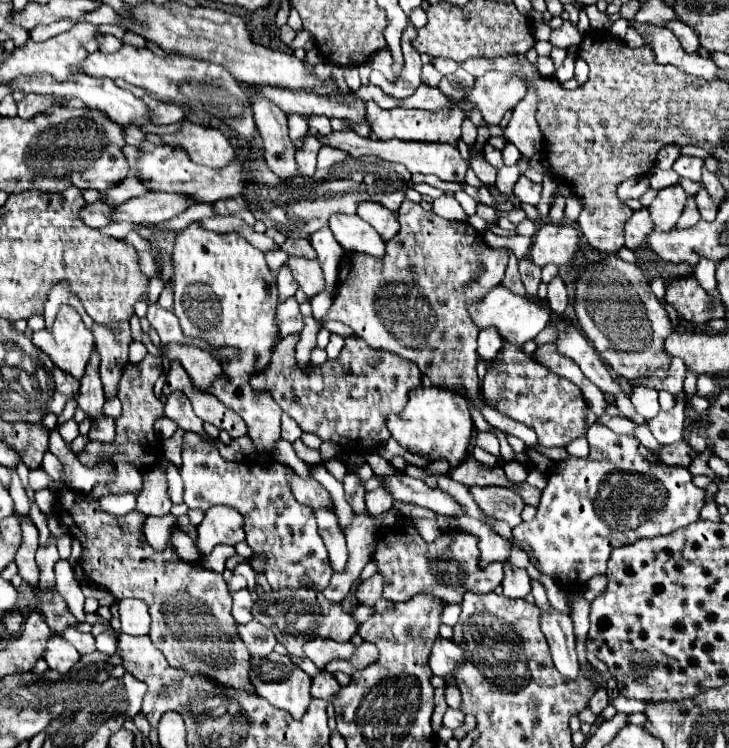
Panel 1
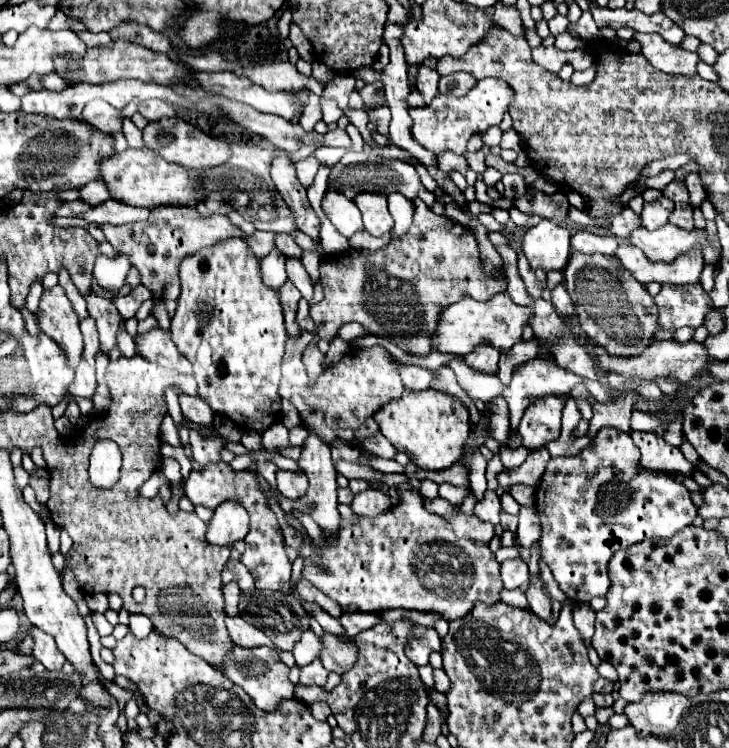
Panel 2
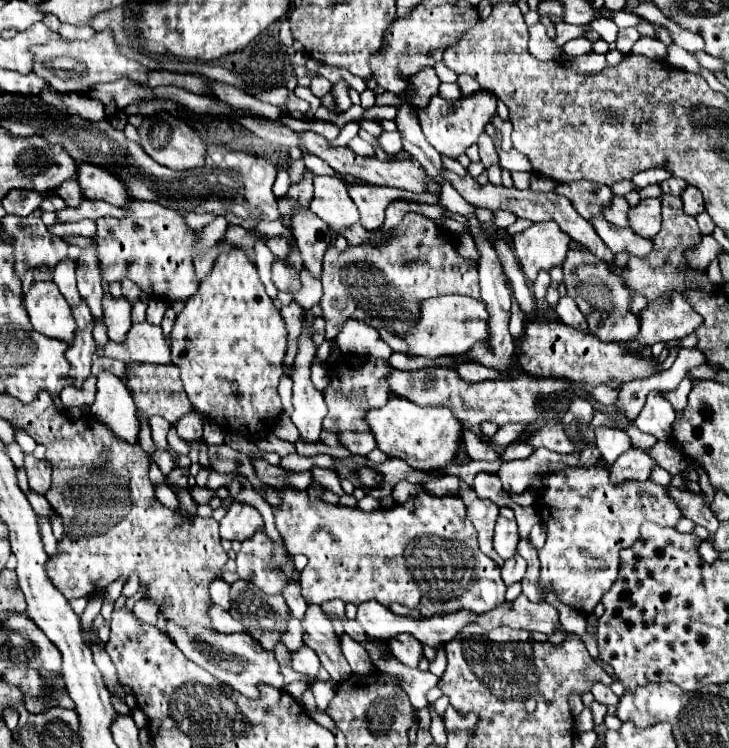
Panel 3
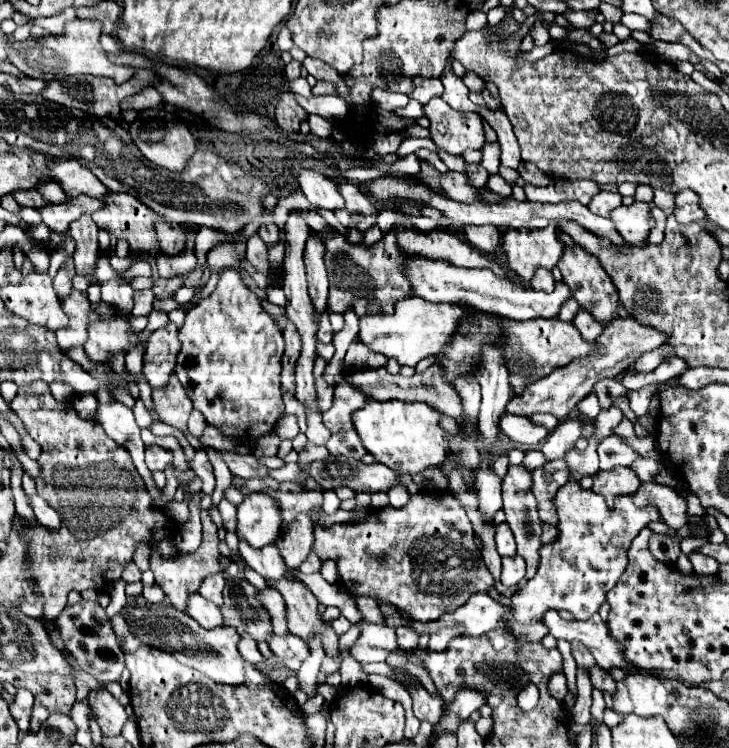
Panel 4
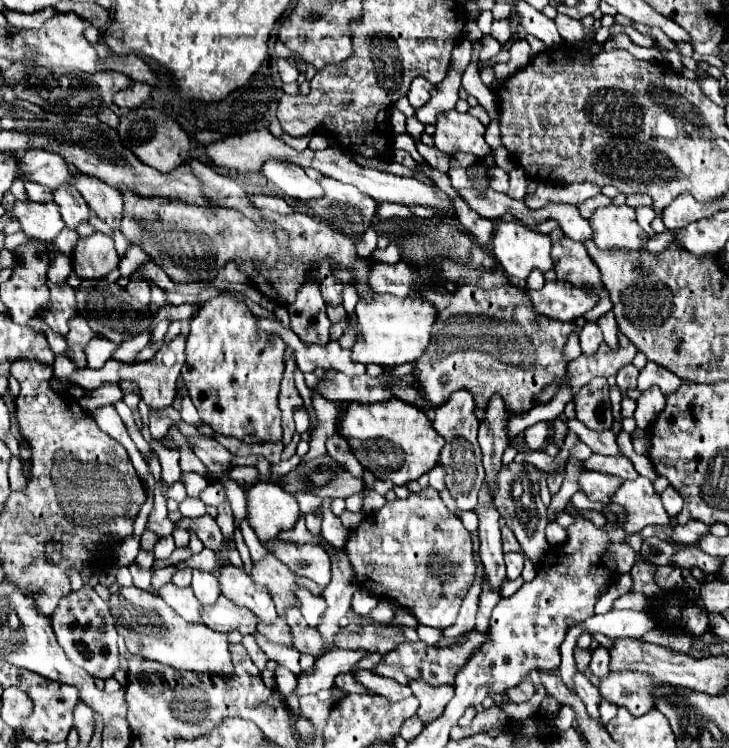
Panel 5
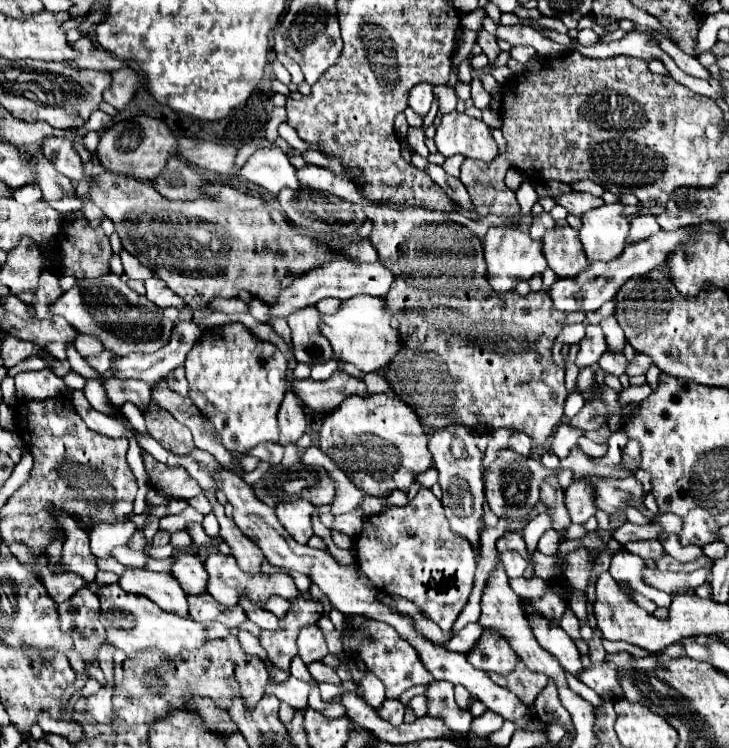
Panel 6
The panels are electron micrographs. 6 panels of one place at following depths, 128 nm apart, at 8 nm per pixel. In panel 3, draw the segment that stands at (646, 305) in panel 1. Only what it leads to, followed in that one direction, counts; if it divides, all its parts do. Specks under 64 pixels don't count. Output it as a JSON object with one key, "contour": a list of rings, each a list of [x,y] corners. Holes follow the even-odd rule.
{"contour":[[[570,250],[562,264],[562,270],[564,274],[586,274],[588,276],[588,282],[580,282],[578,286],[576,282],[570,282],[566,290],[568,290],[568,296],[572,296],[574,302],[578,304],[580,312],[586,316],[590,334],[594,334],[602,342],[618,342],[618,344],[632,342],[638,336],[640,316],[628,310],[632,296],[630,296],[630,288],[626,286],[620,274],[612,272],[608,264],[592,256],[592,252],[588,250]]]}

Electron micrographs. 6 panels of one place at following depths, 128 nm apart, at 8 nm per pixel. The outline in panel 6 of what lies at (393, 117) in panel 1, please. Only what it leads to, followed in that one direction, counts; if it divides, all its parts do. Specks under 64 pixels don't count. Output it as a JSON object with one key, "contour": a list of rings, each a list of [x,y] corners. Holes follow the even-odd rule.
{"contour":[[[450,112],[442,116],[442,124],[434,136],[436,148],[444,156],[462,154],[466,158],[476,158],[490,162],[498,156],[498,146],[490,136],[490,128],[476,118],[466,118],[462,112]]]}

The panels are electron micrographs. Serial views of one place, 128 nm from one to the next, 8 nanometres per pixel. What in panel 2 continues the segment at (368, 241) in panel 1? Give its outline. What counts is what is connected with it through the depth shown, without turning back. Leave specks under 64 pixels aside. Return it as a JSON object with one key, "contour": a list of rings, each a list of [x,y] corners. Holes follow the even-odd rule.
{"contour":[[[328,192],[322,200],[322,208],[328,216],[328,220],[334,224],[334,228],[350,238],[354,236],[358,230],[362,230],[362,220],[360,220],[360,210],[356,208],[356,204],[352,200],[348,200],[344,194],[336,194],[336,192]],[[388,192],[388,209],[394,219],[392,238],[400,239],[409,229],[414,214],[411,200],[405,198],[400,192]]]}

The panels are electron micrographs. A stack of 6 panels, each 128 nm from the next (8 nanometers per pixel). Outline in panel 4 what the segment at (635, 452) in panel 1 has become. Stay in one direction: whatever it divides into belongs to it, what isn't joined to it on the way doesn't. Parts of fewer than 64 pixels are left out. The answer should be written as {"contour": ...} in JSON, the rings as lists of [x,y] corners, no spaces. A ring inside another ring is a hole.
{"contour":[[[576,480],[566,482],[556,492],[552,502],[554,502],[556,512],[558,512],[558,524],[556,526],[558,526],[560,534],[554,542],[542,544],[540,566],[538,566],[536,576],[532,580],[528,580],[526,588],[522,588],[516,596],[512,596],[512,602],[510,602],[510,606],[512,606],[512,616],[508,616],[510,630],[520,640],[528,640],[528,642],[540,642],[548,634],[544,630],[544,624],[542,624],[542,616],[548,608],[570,610],[576,620],[588,620],[590,616],[594,616],[598,612],[598,608],[604,604],[606,592],[610,592],[616,586],[616,582],[620,580],[620,576],[626,568],[626,562],[628,562],[626,552],[628,552],[632,540],[636,538],[636,532],[640,532],[640,528],[644,528],[650,522],[662,522],[662,514],[658,512],[658,508],[654,504],[638,508],[634,504],[632,494],[616,496],[616,500],[612,504],[608,504],[594,490],[580,488],[580,482],[576,482]]]}

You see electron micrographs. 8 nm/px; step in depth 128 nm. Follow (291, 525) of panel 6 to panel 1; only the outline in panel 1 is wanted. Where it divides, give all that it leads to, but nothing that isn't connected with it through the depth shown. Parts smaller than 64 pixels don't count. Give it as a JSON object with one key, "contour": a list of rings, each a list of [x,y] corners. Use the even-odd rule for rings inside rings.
{"contour":[[[212,506],[206,510],[204,520],[196,526],[196,548],[202,556],[208,556],[216,544],[236,546],[244,540],[244,520],[242,516],[224,506]]]}

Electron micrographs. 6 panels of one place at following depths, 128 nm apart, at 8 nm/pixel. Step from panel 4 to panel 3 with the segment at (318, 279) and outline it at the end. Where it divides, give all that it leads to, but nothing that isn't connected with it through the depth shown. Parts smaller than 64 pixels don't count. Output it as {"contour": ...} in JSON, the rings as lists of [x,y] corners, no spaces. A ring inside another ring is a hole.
{"contour":[[[296,206],[292,210],[292,234],[302,254],[304,266],[314,276],[320,276],[322,256],[332,244],[332,232],[328,230],[328,224],[324,224],[324,220],[312,214],[310,208]]]}

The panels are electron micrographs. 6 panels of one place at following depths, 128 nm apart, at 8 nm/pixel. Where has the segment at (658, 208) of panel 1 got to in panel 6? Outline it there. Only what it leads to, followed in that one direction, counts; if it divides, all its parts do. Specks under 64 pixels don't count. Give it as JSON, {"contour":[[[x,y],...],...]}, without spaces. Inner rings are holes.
{"contour":[[[604,204],[582,216],[580,242],[590,262],[610,262],[622,256],[628,244],[630,222],[624,214],[624,204]]]}

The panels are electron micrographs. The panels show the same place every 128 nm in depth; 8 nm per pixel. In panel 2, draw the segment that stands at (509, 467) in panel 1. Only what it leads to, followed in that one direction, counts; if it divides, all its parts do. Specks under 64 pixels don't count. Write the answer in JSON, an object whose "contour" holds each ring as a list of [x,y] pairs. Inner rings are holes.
{"contour":[[[534,450],[522,466],[502,470],[498,474],[498,484],[502,488],[508,488],[512,484],[536,486],[536,484],[540,484],[540,476],[544,474],[544,468],[546,468],[548,460],[550,460],[550,454],[546,450]]]}

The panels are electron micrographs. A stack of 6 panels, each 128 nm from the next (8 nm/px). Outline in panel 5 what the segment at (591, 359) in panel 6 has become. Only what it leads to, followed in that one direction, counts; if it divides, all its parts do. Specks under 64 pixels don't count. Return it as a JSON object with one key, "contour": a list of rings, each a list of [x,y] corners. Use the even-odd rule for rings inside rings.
{"contour":[[[586,322],[582,332],[580,332],[580,346],[582,346],[582,352],[584,354],[592,354],[596,352],[596,348],[600,346],[602,342],[602,330],[598,324],[594,322]]]}

